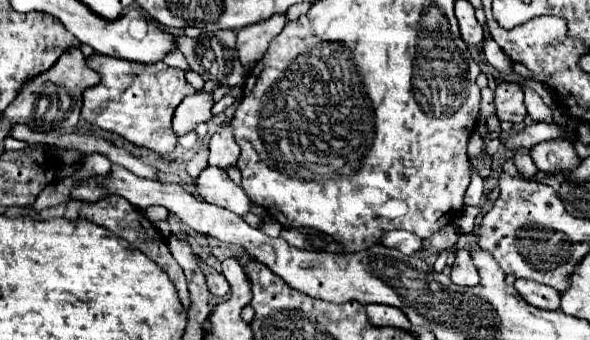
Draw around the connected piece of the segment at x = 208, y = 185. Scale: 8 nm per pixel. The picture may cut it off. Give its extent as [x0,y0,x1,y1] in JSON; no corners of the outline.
[196,166,250,216]

